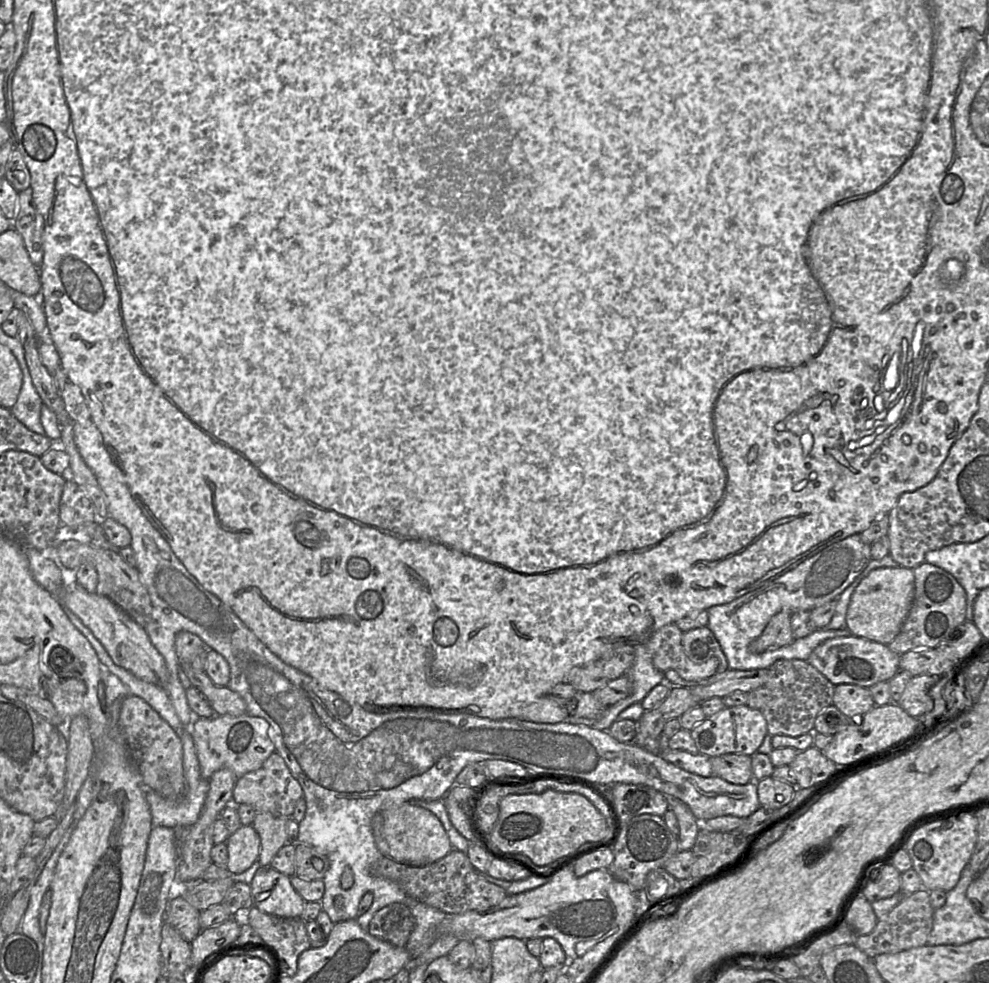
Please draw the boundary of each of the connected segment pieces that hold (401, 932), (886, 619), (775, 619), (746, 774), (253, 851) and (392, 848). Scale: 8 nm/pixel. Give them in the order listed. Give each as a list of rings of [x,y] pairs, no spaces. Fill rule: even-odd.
[[[392,903],[374,914],[368,933],[396,947],[406,947],[414,925],[415,918],[409,908],[402,903]]]
[[[881,567],[862,579],[851,597],[846,626],[852,636],[888,645],[900,632],[914,599],[915,578],[911,568]]]
[[[787,611],[775,614],[766,625],[762,634],[751,642],[749,646],[750,651],[760,654],[794,642],[795,638],[791,628],[792,614]]]
[[[724,754],[710,757],[713,776],[732,784],[746,784],[753,780],[751,756]]]
[[[241,825],[226,841],[229,874],[240,874],[258,860],[260,837],[251,825]]]
[[[405,802],[379,812],[383,816],[382,834],[389,846],[389,857],[394,861],[410,866],[426,866],[444,858],[452,850],[443,825],[429,810]]]

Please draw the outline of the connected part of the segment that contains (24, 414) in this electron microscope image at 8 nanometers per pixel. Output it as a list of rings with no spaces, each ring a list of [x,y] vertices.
[[[21,369],[23,373],[22,388],[15,405],[10,409],[12,414],[29,430],[45,435],[40,420],[43,401],[37,393],[29,369]]]

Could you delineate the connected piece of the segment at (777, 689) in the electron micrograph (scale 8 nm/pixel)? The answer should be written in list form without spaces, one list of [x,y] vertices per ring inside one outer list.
[[[780,660],[768,668],[768,681],[764,684],[770,691],[770,701],[762,712],[772,736],[792,737],[814,732],[816,717],[833,704],[835,685],[832,684],[807,660]]]

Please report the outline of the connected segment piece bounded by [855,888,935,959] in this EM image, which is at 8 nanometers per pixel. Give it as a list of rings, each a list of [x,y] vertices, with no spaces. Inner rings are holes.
[[[923,888],[913,894],[906,895],[903,900],[895,906],[887,915],[887,918],[877,922],[874,930],[868,935],[858,935],[855,945],[869,957],[874,959],[880,954],[896,954],[912,948],[928,944],[930,933],[933,929],[935,909],[930,903],[930,891]]]

